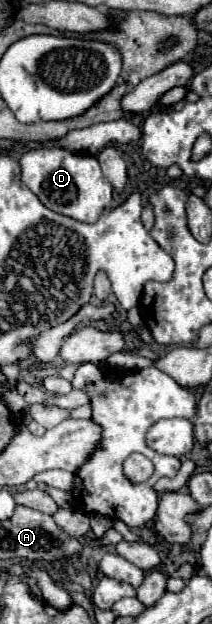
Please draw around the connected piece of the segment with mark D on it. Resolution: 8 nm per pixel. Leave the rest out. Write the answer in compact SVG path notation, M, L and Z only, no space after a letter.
M39 147L27 151L21 159L21 181L41 199L41 203L61 215L83 223L95 223L111 203L113 187L101 173L93 155L77 155L61 147Z

